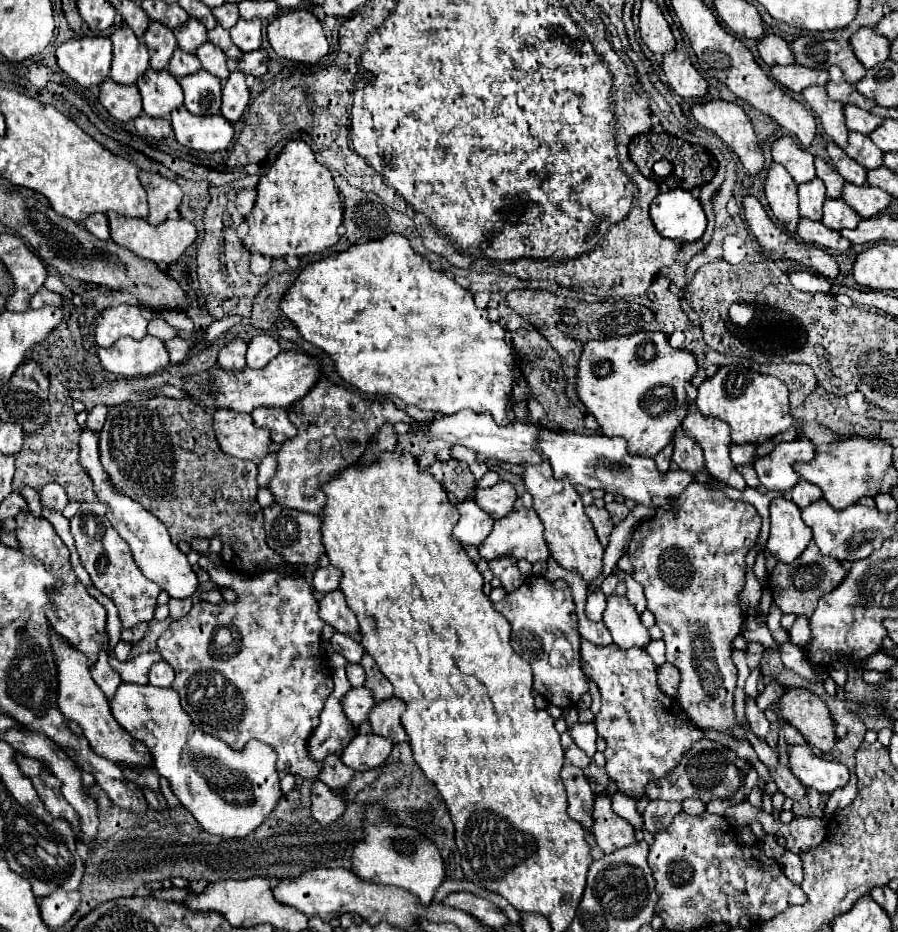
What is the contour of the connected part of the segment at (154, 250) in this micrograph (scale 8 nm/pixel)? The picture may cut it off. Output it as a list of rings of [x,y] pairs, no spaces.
[[[107,215],[107,217],[111,223],[111,239],[117,245],[121,245],[121,247],[133,251],[135,255],[149,259],[157,265],[173,265],[185,253],[185,249],[189,245],[193,245],[197,239],[195,225],[191,225],[185,219],[167,221],[167,223],[161,223],[159,227],[153,227],[145,219],[123,219],[123,215]]]

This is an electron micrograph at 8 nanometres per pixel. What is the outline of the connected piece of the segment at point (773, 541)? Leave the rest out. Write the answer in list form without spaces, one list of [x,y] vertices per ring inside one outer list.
[[[785,497],[771,501],[771,535],[767,551],[781,563],[793,563],[811,541],[811,527],[801,519],[801,509]]]

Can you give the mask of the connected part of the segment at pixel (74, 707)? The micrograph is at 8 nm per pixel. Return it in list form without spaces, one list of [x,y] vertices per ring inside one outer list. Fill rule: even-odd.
[[[49,631],[49,641],[51,641],[51,649],[55,655],[55,665],[57,665],[57,705],[59,711],[63,713],[63,717],[67,721],[75,721],[79,723],[79,727],[83,729],[83,735],[87,737],[91,749],[111,761],[121,761],[133,767],[147,767],[151,761],[151,753],[141,747],[141,743],[137,739],[133,739],[113,717],[109,701],[105,699],[103,691],[95,685],[95,681],[89,675],[89,663],[87,657],[81,651],[75,651],[75,647],[71,647],[61,635],[55,635],[55,631]]]

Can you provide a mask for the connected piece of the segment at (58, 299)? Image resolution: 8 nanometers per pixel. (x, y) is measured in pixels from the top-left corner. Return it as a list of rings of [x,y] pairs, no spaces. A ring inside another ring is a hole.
[[[41,287],[39,291],[37,291],[37,295],[33,295],[31,297],[31,307],[33,309],[41,309],[41,307],[45,307],[45,305],[53,305],[53,307],[59,307],[63,303],[63,295],[59,295],[59,293],[53,293],[53,291],[47,291],[45,287]]]

